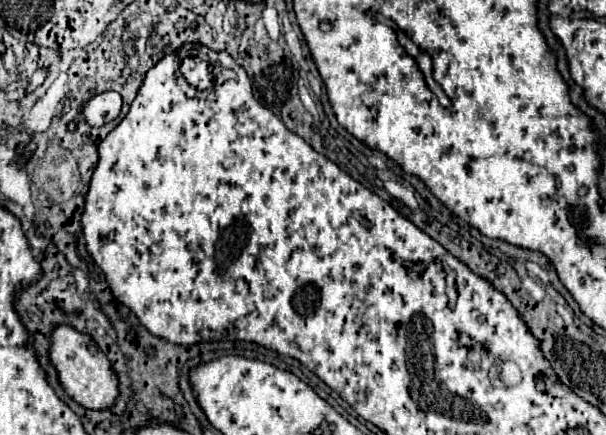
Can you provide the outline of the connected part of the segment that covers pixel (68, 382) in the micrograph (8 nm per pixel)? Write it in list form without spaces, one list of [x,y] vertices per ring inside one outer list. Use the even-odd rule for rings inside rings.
[[[58,324],[52,330],[52,344],[50,344],[50,362],[54,364],[58,372],[58,380],[64,388],[64,392],[90,410],[104,410],[114,404],[114,398],[118,396],[118,378],[104,356],[104,352],[96,346],[96,342],[82,334],[68,324]]]

